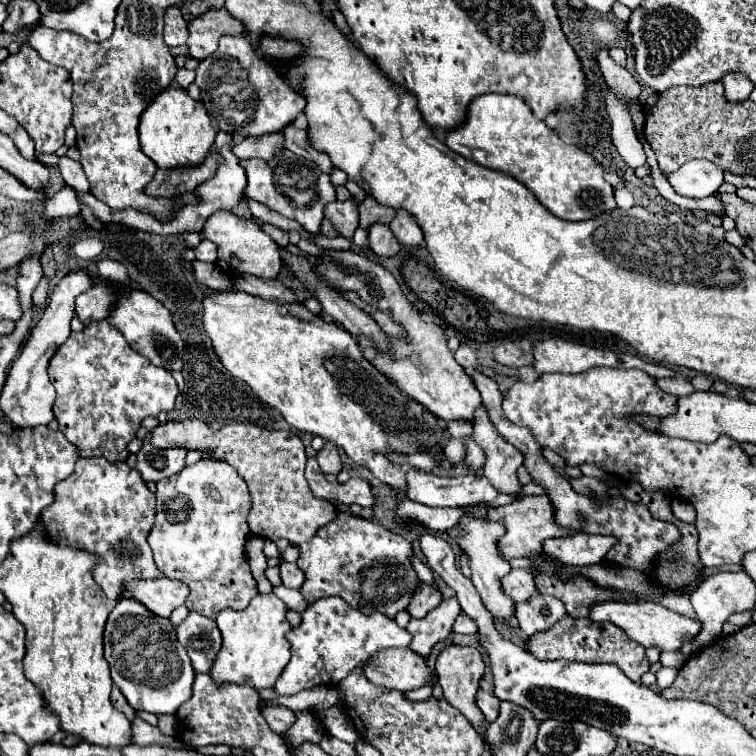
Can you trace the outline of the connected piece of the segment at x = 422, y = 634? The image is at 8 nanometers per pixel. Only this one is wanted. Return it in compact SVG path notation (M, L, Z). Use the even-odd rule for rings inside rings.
M450 596L442 600L426 618L410 620L406 626L406 630L414 636L410 648L422 656L428 656L436 642L450 636L452 624L460 612L460 602L456 602L456 596Z

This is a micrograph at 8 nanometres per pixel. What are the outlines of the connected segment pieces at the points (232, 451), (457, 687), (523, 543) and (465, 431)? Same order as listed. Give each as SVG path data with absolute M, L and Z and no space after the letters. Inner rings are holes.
M190 418L188 422L164 422L150 434L150 444L156 448L188 448L188 450L208 450L214 458L228 462L246 480L252 496L252 512L248 524L252 534L268 540L286 538L290 544L298 546L310 540L318 528L334 520L336 508L320 498L314 498L308 482L304 478L306 452L304 444L294 432L266 430L252 424L228 424L222 430L212 430L202 420Z
M450 644L446 646L436 660L436 674L438 674L438 684L444 690L444 698L460 710L460 714L464 714L464 718L468 718L468 722L472 722L472 726L476 726L476 730L480 730L480 736L484 738L486 734L486 718L484 714L480 714L480 708L476 706L476 692L480 688L480 680L486 672L486 664L482 660L482 654L476 648L470 646L456 646Z
M526 496L526 498L514 500L512 504L492 508L488 512L488 518L494 520L494 522L500 522L506 528L500 542L496 542L498 550L500 550L500 556L506 562L512 560L512 558L520 558L520 556L538 556L538 552L542 550L542 540L560 538L560 536L568 534L568 530L562 530L560 526L554 524L552 504L544 496Z
M446 422L446 428L450 432L450 436L470 436L472 434L472 424L470 422Z

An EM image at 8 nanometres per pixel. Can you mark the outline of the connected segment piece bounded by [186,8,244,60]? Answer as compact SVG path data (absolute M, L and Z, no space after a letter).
M210 10L208 14L202 14L200 18L192 18L188 22L188 48L190 56L204 60L206 56L214 54L218 48L218 38L224 34L240 36L244 32L244 24L238 18L232 18L228 10Z

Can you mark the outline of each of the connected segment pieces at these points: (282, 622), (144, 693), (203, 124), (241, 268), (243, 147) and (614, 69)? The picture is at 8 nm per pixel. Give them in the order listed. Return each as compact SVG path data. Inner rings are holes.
M274 592L258 594L256 598L252 598L246 610L222 610L216 618L216 624L222 632L222 648L210 676L216 682L234 682L252 688L272 688L272 684L290 660L286 632L292 630L292 626L286 620L286 612L286 604Z
M130 598L118 600L104 628L104 654L110 662L114 684L134 710L176 714L176 710L192 698L196 672L184 646L180 646L176 638L176 628L170 620L140 606L140 602L132 602Z
M168 86L148 102L148 108L140 116L138 124L142 152L156 162L158 168L172 168L172 166L194 166L200 164L208 150L214 144L214 128L204 104L192 100L188 92L180 86Z
M220 210L220 214L212 214L212 218L208 218L208 222L204 224L204 238L212 240L218 246L218 266L228 272L248 272L252 276L258 278L276 278L280 268L282 268L282 258L278 252L278 244L260 230L260 226L252 220L240 218L236 214L224 214L224 210Z
M264 134L260 138L244 138L242 142L236 142L232 146L232 152L236 154L236 158L240 160L248 160L248 158L262 158L262 160L270 160L276 152L280 152L284 146L282 142L282 134Z
M596 48L596 60L598 60L598 66L606 78L606 84L612 86L626 102L628 106L628 100L634 98L638 100L638 94L640 94L640 84L634 80L634 76L618 66L610 56L608 56L608 50L606 48Z

